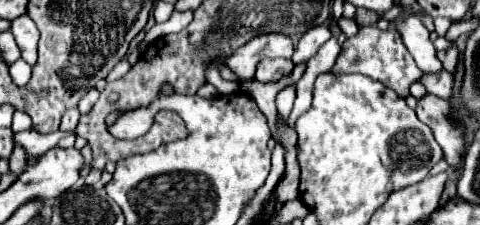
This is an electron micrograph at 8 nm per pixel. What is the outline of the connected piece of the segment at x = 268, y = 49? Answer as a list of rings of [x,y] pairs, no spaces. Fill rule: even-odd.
[[[258,35],[250,39],[250,43],[244,43],[234,51],[226,65],[238,79],[252,79],[256,65],[266,57],[284,57],[290,59],[294,53],[292,39],[287,35]],[[288,41],[288,43],[286,43]]]

